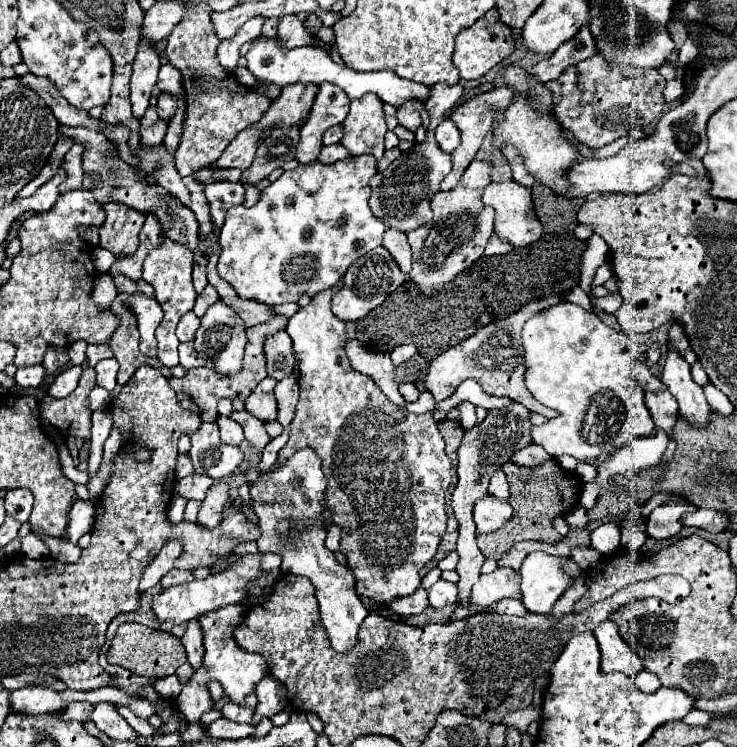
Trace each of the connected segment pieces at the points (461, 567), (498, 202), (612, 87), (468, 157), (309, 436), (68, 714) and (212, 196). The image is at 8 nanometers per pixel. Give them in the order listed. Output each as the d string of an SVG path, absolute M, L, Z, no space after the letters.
M511 403L505 409L491 409L487 411L487 417L477 423L473 429L469 429L461 441L459 447L459 465L457 465L457 473L459 473L459 481L457 487L453 491L453 511L455 517L459 521L459 537L457 541L457 551L459 551L459 563L457 563L457 573L459 573L459 599L467 601L471 595L471 587L473 583L479 579L481 575L481 567L485 557L477 547L477 539L475 539L475 523L473 523L473 505L479 501L479 497L487 495L487 487L489 481L495 473L495 469L499 469L501 465L505 465L509 461L509 457L517 451L523 449L525 445L531 445L533 439L529 437L529 429L531 429L531 421L529 421L531 413L527 411L527 407L523 407L521 403Z
M505 181L505 183L491 183L485 187L481 195L483 205L489 205L495 209L495 227L493 233L511 243L513 247L525 247L529 243L535 243L543 235L543 223L539 219L531 217L533 201L531 201L531 191L515 181Z
M599 53L585 61L579 61L577 65L567 67L557 77L557 81L549 81L545 87L553 93L553 115L557 117L561 131L569 131L577 143L591 149L603 147L627 135L633 129L647 129L661 115L665 107L661 93L665 87L665 79L659 75L657 69L633 69L631 65L609 65L609 61L605 61L605 57L601 57Z
M497 87L493 89L491 93L483 93L483 95L477 95L469 101L465 101L465 105L457 107L453 113L451 113L451 119L455 121L455 125L459 127L461 131L461 145L457 147L457 151L453 153L453 169L451 173L441 181L441 191L449 191L449 189L455 189L463 171L469 167L469 163L475 159L477 151L479 151L479 145L483 141L483 137L487 133L493 133L493 113L489 113L489 105L493 105L495 109L501 109L509 103L509 89L507 87Z
M337 283L333 289L329 291L321 291L317 293L313 299L311 299L311 305L299 309L289 325L287 325L287 333L289 337L293 339L293 355L297 359L297 367L299 367L299 385L301 385L301 395L299 395L299 403L297 403L297 409L295 409L295 417L291 421L291 439L289 443L279 451L279 461L291 457L295 451L299 451L301 447L309 445L315 449L317 457L321 459L323 463L323 473L325 473L325 479L327 479L327 493L325 493L325 501L327 501L327 509L333 511L333 517L331 521L335 525L341 527L343 535L341 535L341 551L343 555L347 557L347 563L349 563L349 569L353 569L355 577L357 577L357 593L359 595L365 595L377 603L391 603L399 597L407 597L407 595L413 595L421 583L421 577L419 577L419 571L423 565L427 565L435 553L437 553L437 547L439 547L439 541L441 537L445 535L445 523L447 523L447 515L445 515L445 493L447 493L447 487L451 485L451 461L445 453L445 443L443 443L443 437L441 433L437 433L437 421L433 419L431 413L425 413L425 415L407 415L405 411L397 409L397 405L393 405L385 395L383 391L373 383L371 377L355 371L343 351L343 345L347 341L347 331L345 331L345 323L341 319L337 319L333 313L331 313L331 297L335 291L339 291L341 283Z
M71 703L63 713L61 719L69 721L69 719L79 719L79 721L87 721L91 717L93 705L91 703Z
M219 181L219 183L211 183L211 185L203 185L203 191L209 199L211 217L213 217L215 229L219 233L223 219L225 219L225 211L231 209L233 205L239 205L245 201L245 187L241 183Z

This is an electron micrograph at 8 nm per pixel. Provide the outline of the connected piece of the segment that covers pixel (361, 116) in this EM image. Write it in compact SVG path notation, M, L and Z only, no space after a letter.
M369 93L357 101L351 101L351 111L341 125L341 145L347 147L351 155L371 153L377 161L383 157L383 137L387 133L387 125L381 99Z

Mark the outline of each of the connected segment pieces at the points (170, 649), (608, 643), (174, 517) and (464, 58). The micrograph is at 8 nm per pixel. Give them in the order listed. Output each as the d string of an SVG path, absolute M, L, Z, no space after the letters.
M123 623L111 641L107 661L111 665L125 667L131 673L137 673L143 677L161 679L161 677L173 675L175 669L187 661L187 655L185 655L183 643L171 633L165 633L161 629L149 629L141 623Z
M603 621L593 635L599 641L601 649L601 671L603 673L625 673L627 677L635 677L643 671L643 661L629 649L629 645L619 637L617 625L613 621Z
M177 495L177 497L171 501L169 511L167 511L167 515L169 515L169 521L171 521L171 523L179 523L179 521L183 521L185 505L187 505L187 499L185 499L185 497L181 497L181 495Z
M497 9L487 11L475 25L469 29L463 29L457 39L455 39L455 53L453 53L453 63L459 69L459 77L465 81L473 81L483 77L491 67L495 67L499 61L509 57L515 51L515 39L511 33L511 27L499 21Z

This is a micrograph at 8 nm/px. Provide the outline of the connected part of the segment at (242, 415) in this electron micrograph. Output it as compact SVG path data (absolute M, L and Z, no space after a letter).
M231 411L229 417L243 427L245 439L251 443L253 449L259 451L269 443L269 435L265 431L265 425L257 417L253 417L249 411Z

